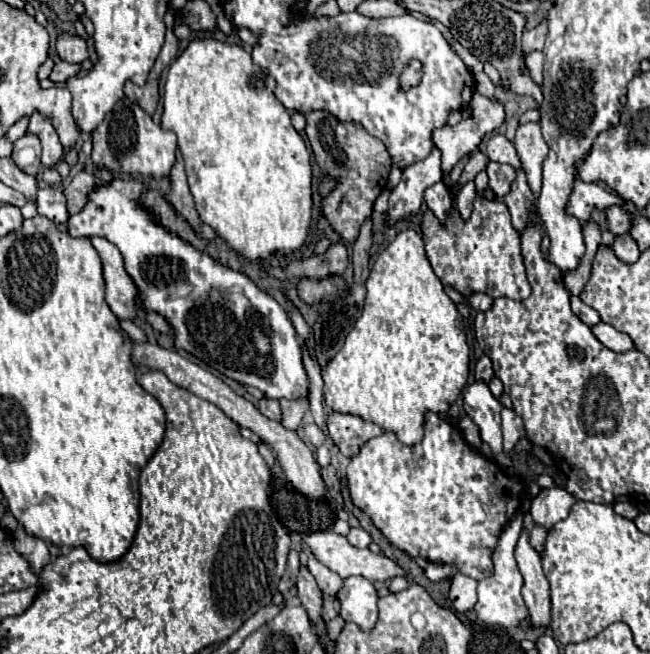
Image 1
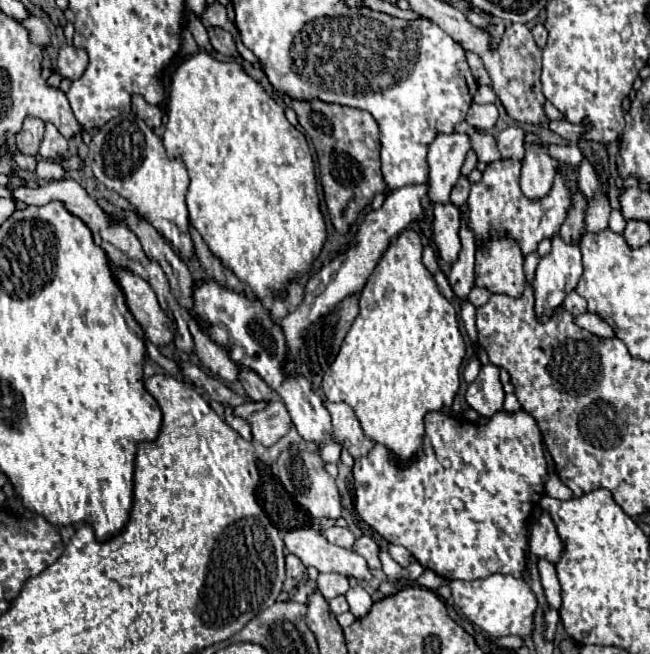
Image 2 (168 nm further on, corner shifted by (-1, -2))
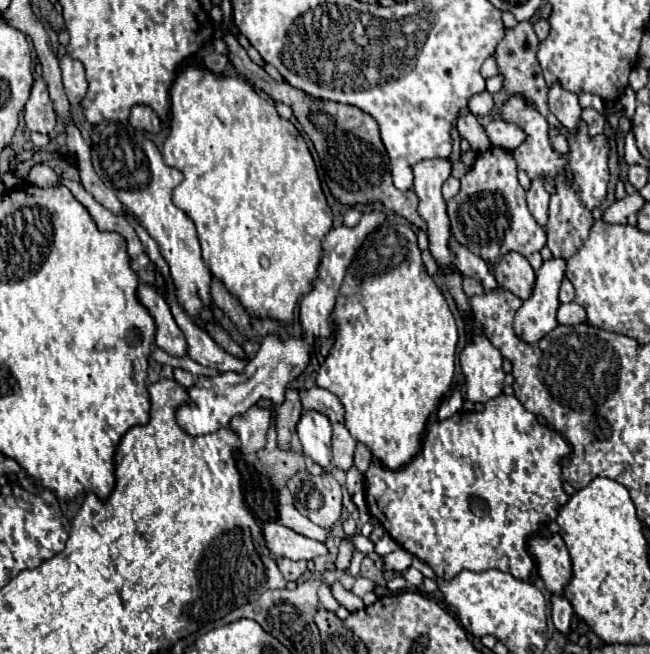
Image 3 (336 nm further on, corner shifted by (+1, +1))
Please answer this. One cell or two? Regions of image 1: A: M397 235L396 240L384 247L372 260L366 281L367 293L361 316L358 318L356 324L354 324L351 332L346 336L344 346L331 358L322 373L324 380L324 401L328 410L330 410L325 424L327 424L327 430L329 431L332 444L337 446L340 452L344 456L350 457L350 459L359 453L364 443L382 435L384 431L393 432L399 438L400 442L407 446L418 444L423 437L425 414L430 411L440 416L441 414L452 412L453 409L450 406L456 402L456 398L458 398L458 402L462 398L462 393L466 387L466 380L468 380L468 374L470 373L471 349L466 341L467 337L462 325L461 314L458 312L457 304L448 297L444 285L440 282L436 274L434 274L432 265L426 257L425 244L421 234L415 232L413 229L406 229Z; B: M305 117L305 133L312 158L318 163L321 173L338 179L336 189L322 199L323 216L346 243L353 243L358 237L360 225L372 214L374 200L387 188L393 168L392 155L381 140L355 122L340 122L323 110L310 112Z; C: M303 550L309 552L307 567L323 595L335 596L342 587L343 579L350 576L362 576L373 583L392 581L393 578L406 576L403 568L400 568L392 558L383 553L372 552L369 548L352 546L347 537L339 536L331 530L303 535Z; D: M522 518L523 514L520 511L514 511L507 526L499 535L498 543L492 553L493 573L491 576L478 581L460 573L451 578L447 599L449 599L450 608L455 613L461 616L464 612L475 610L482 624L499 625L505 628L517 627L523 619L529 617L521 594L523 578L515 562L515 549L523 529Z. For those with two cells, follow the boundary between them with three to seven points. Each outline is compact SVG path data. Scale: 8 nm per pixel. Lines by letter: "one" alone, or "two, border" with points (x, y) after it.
A: two, border (330, 412), (338, 411), (359, 415), (368, 421), (377, 423), (385, 430)
B: one
C: two, border (309, 552), (326, 566), (342, 579)
D: two, border (478, 581), (476, 595), (474, 609)

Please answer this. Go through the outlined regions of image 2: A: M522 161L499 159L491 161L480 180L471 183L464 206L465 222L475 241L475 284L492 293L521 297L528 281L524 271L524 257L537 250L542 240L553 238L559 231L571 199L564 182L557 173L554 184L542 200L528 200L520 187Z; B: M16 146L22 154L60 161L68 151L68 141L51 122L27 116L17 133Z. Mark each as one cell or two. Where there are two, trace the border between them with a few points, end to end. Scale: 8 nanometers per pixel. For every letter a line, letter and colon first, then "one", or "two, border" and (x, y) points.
A: two, border (477, 248), (483, 246), (491, 238), (505, 237), (511, 239), (518, 246), (523, 257)
B: two, border (45, 123), (43, 135), (38, 145), (38, 157)

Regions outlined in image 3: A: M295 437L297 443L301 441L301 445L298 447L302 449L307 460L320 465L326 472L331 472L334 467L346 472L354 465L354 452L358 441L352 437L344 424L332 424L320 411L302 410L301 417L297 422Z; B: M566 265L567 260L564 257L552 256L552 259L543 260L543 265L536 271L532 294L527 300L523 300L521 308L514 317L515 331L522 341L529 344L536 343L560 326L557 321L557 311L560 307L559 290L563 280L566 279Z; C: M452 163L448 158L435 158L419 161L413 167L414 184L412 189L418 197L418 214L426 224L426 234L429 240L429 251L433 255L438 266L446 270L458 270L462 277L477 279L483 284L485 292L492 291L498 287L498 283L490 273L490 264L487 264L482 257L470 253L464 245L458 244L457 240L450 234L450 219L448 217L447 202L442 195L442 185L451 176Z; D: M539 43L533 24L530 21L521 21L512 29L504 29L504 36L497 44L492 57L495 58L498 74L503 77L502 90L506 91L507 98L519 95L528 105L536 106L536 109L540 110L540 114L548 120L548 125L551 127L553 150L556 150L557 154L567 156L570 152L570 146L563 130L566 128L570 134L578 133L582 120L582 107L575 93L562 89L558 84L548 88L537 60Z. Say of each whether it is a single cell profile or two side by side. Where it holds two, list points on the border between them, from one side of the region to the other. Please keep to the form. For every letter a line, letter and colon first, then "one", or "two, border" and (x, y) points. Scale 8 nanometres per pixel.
A: two, border (332, 424), (330, 460), (334, 466)
B: one
C: two, border (450, 235), (447, 244), (452, 252), (454, 258), (452, 264), (455, 268)
D: two, border (549, 88), (547, 91), (547, 106), (564, 127)

